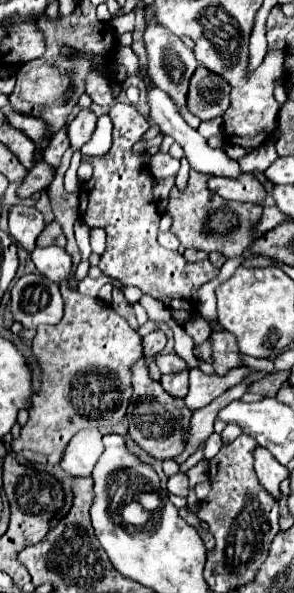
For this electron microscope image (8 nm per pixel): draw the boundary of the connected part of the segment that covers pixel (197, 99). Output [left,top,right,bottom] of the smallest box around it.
[187,66,229,120]

